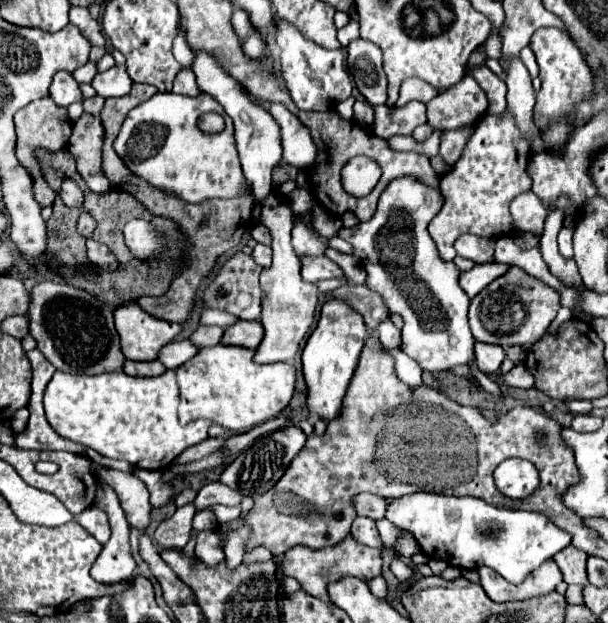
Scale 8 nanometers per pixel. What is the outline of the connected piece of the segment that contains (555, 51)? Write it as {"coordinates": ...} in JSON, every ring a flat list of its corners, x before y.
{"coordinates":[[540,28,532,34,530,48,536,54,540,66,542,90,536,94,536,126,546,130,546,122,570,112,576,104,586,100,592,92,592,74,584,62,584,56,570,42,570,36,560,28]]}

